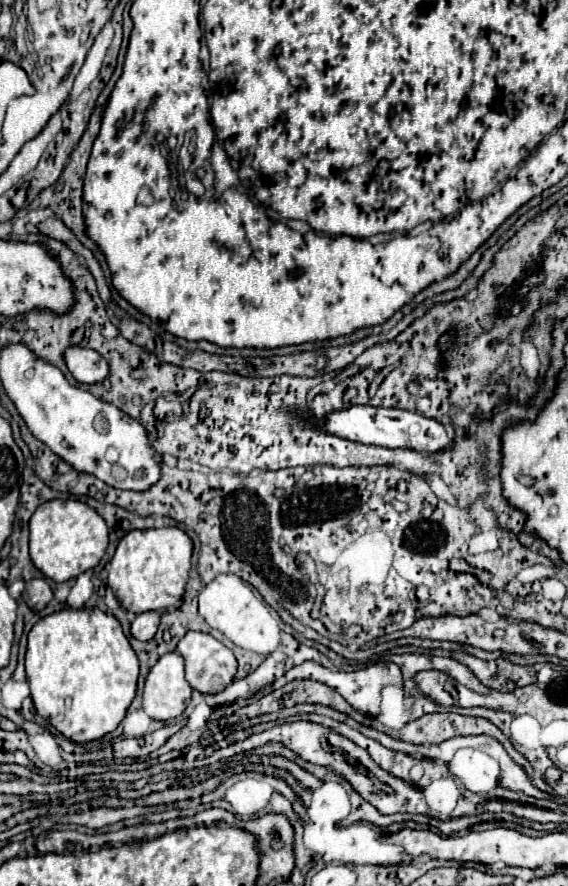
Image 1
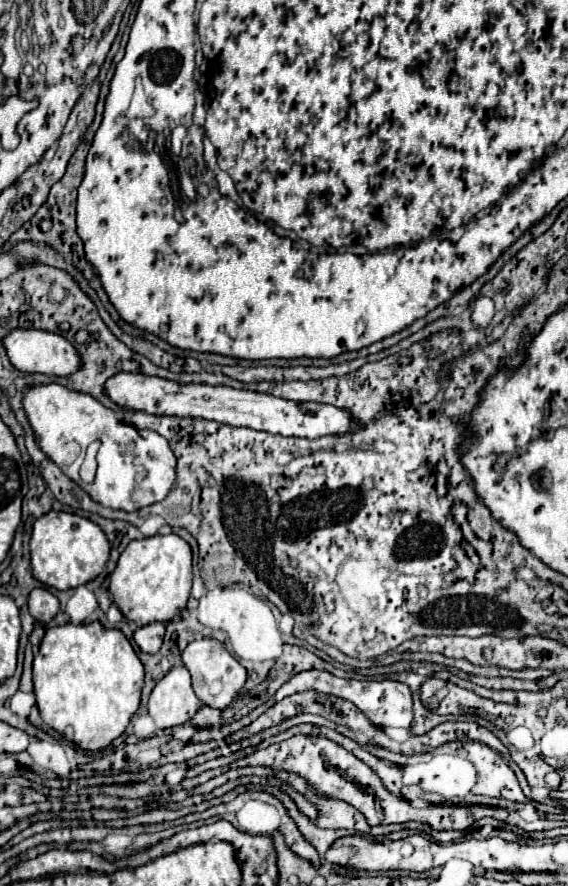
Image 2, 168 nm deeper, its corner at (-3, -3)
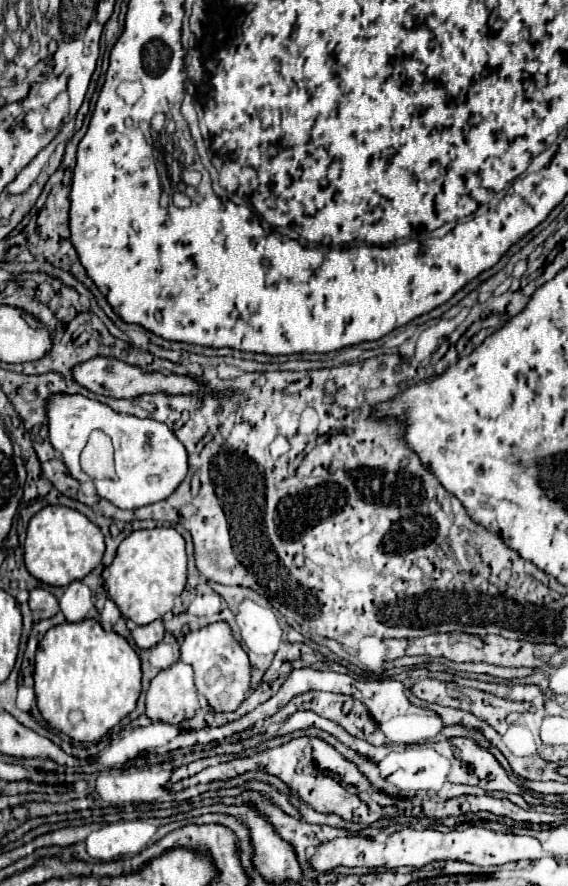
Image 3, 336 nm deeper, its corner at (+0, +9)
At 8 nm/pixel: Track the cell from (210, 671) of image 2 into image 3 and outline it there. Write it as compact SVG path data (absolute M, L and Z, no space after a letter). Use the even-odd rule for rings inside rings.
M218 621L194 633L188 633L180 647L180 659L194 667L196 689L208 699L214 711L234 711L246 697L250 689L250 663L248 655L234 639L228 623Z

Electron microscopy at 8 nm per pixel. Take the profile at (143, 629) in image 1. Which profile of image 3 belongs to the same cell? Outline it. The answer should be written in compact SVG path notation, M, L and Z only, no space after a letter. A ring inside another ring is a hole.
M160 619L132 629L132 639L140 649L150 649L158 641L162 641L162 637L164 637L164 623Z

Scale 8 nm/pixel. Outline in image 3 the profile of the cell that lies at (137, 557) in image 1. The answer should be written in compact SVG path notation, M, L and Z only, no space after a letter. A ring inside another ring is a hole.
M154 527L132 531L118 547L108 567L108 597L118 605L122 615L136 625L148 625L172 611L174 599L186 587L186 549L184 539L174 527Z

